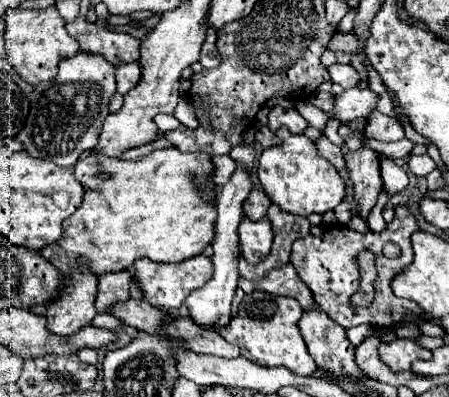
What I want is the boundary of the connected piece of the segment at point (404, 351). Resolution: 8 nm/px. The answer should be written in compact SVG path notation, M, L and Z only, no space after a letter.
M395 338L393 342L383 342L379 346L379 356L393 372L401 372L409 370L413 360L429 360L431 350L419 346L413 338Z

